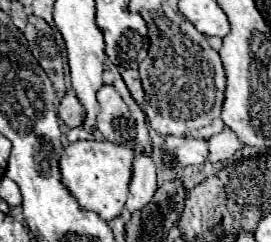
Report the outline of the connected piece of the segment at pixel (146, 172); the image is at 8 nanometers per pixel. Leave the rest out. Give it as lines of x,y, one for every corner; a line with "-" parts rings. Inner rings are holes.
112,67
112,71
116,73
116,83
114,87
118,89
118,93
124,97
124,101
128,103
128,107
132,109
134,117
136,117
136,161
134,161
134,171
132,171
132,181
130,181
130,193
128,193
128,201
126,201
126,209
130,213
144,209
154,193
156,193
156,167
154,161
150,157
150,137
148,137
148,129
144,125
144,113
142,109
136,105
136,101
130,97
122,77
118,75
118,69

